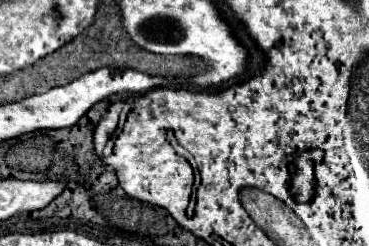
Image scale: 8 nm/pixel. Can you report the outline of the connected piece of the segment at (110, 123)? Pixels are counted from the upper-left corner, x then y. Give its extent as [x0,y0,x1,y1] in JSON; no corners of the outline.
[93,101,127,151]

